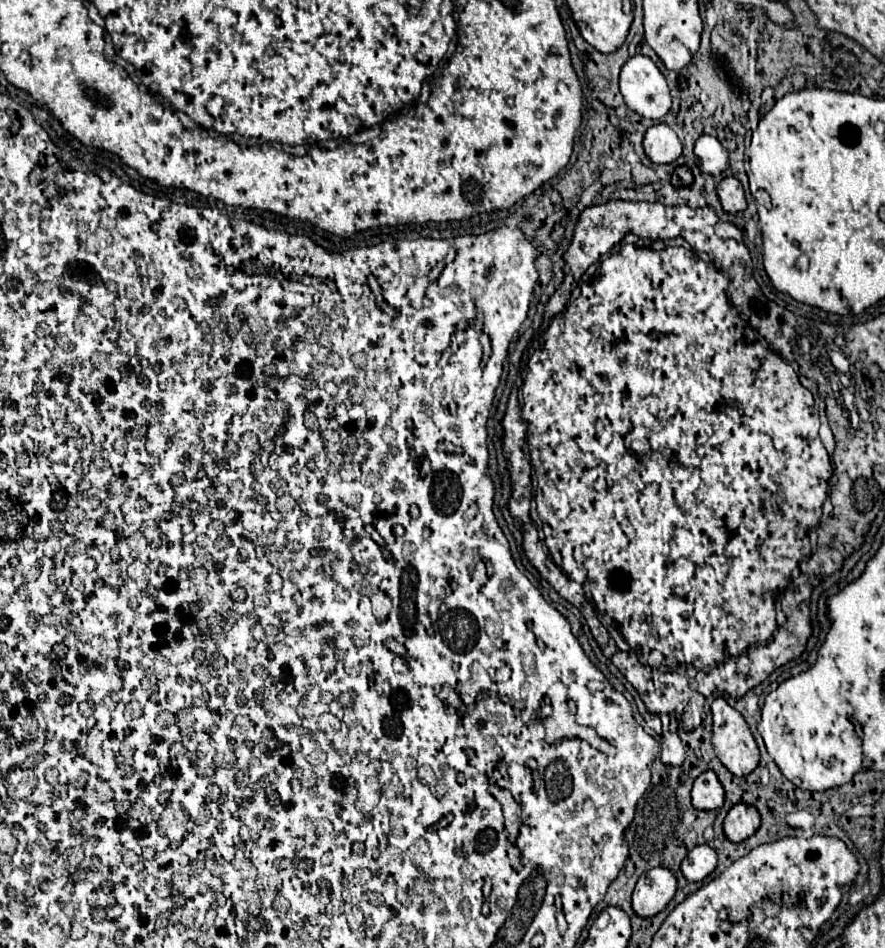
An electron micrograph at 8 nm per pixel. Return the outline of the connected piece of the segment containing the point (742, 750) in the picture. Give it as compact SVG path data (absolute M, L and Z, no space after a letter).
M723 697L711 703L713 713L713 749L719 761L731 773L751 773L759 765L759 749L745 723Z

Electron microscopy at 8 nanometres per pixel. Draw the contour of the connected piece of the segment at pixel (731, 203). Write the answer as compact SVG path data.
M725 177L717 185L717 195L719 195L721 205L723 205L723 209L727 213L739 213L739 211L743 211L747 207L743 185L735 177Z

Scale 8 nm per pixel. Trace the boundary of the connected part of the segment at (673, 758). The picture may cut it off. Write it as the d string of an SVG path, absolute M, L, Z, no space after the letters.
M667 715L663 719L663 739L661 739L661 761L665 765L681 765L685 761L685 749L677 735L677 727Z

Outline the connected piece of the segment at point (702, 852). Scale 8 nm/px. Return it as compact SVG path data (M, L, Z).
M697 845L681 863L681 871L687 881L703 881L717 867L717 853L709 845Z

